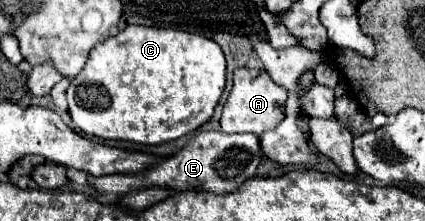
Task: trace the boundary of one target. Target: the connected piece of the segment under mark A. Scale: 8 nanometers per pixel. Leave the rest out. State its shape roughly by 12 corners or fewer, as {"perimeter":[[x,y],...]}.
{"perimeter":[[265,70],[233,74],[221,132],[259,136],[285,118],[287,90]]}

